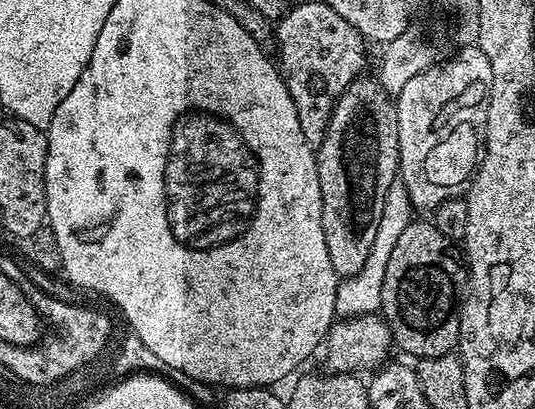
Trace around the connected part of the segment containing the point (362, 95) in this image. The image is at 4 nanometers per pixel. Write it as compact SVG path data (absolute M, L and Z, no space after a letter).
M360 77L354 79L345 89L341 98L335 101L335 112L331 114L331 120L327 126L327 132L323 138L323 143L317 148L317 173L319 174L319 184L321 185L321 225L325 233L325 249L329 249L329 261L333 265L336 276L354 277L363 270L365 261L369 261L369 253L377 241L377 229L381 225L381 209L385 209L385 193L389 193L391 184L396 182L399 175L399 142L397 141L397 109L395 99L385 90L378 78Z

